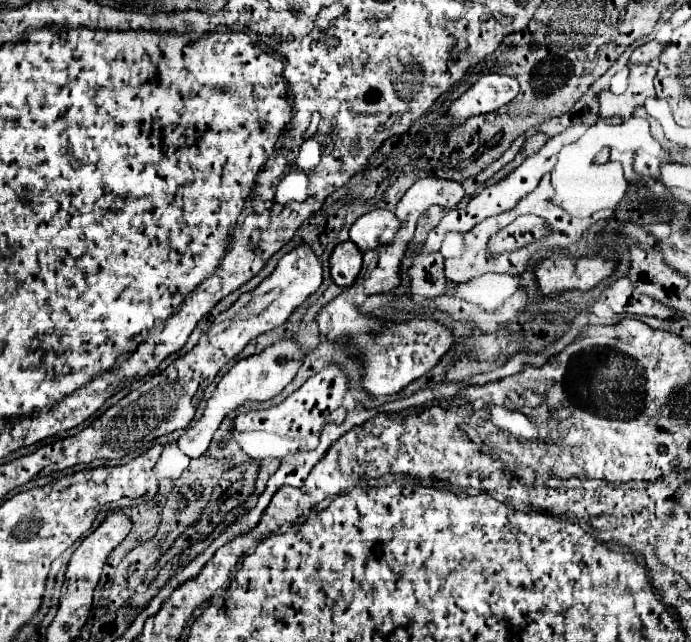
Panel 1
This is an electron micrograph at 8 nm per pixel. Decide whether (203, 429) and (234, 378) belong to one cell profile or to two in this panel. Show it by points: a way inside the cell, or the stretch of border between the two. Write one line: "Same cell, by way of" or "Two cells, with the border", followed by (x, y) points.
Same cell, by way of (220, 404)

